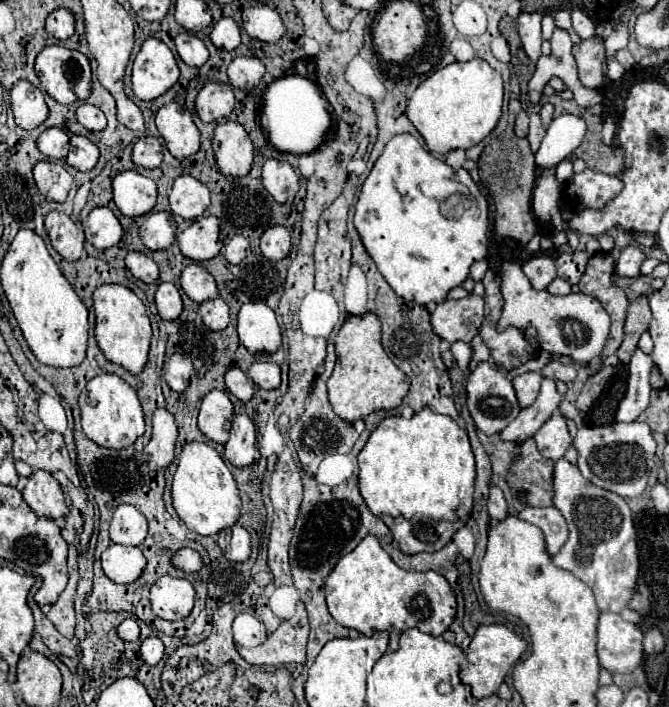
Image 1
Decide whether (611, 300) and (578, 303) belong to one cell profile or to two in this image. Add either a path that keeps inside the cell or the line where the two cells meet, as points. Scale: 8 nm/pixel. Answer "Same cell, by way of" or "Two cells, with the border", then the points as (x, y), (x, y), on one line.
Two cells, with the border (580, 292), (596, 298), (611, 318), (610, 335), (600, 357)

